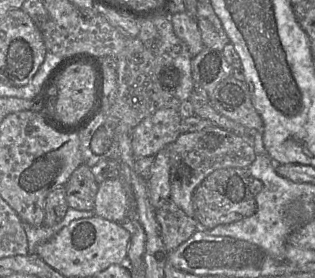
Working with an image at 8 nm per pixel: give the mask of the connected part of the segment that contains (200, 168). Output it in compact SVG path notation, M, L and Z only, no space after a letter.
M218 126L180 134L168 145L170 159L170 199L189 217L195 218L193 193L213 171L223 168L247 169L256 157L253 146L242 137Z

